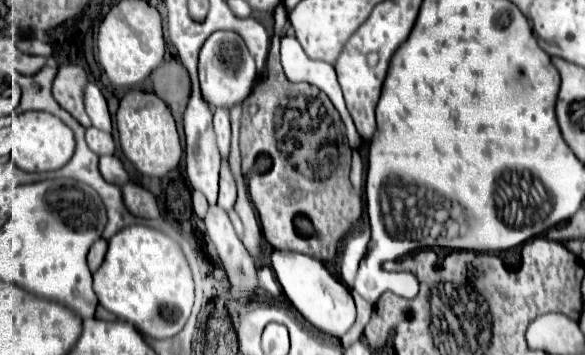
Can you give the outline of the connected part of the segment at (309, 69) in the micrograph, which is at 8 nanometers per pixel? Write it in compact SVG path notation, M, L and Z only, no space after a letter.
M285 36L281 38L281 64L283 72L291 82L309 82L323 90L333 104L343 104L341 86L335 76L335 68L321 60L311 60L297 38Z

